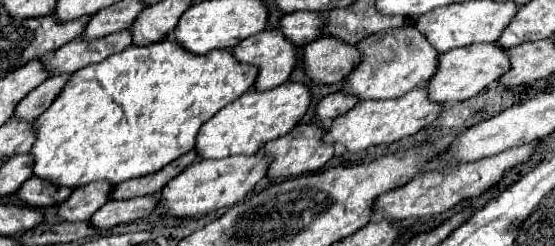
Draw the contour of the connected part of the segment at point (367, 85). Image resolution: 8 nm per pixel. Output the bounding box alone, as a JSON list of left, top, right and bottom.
[343,26,439,100]

